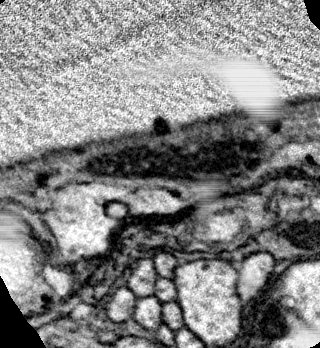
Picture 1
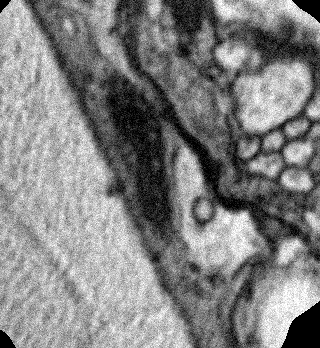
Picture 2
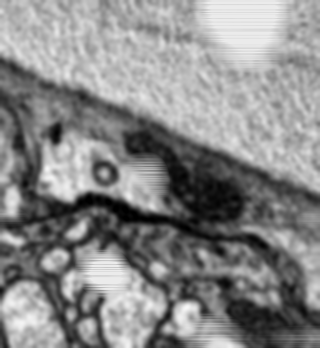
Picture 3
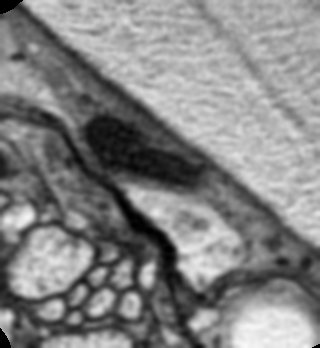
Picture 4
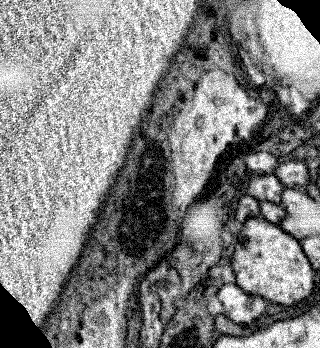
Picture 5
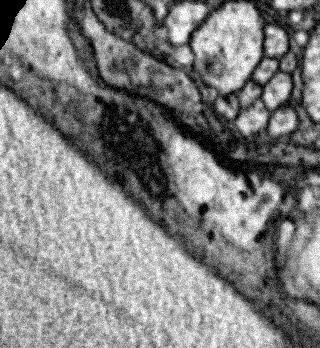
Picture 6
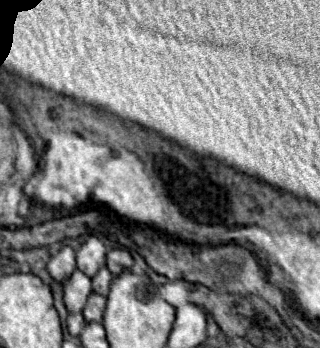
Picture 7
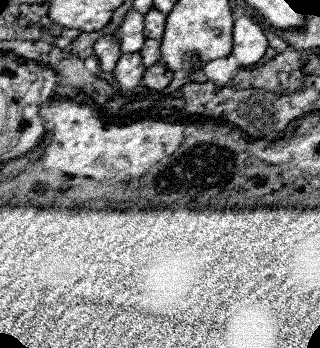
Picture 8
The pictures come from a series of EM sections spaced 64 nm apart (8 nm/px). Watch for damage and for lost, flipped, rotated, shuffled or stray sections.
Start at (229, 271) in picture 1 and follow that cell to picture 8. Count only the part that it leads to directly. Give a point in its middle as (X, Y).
(199, 28)

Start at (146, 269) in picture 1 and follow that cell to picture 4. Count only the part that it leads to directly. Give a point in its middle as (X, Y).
(121, 277)

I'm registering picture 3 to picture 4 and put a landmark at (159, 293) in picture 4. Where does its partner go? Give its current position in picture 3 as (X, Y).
(54, 229)

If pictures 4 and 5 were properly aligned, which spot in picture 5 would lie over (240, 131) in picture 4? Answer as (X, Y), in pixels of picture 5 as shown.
(98, 105)

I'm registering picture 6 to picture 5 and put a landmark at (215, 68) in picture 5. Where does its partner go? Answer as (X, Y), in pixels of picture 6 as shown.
(253, 250)

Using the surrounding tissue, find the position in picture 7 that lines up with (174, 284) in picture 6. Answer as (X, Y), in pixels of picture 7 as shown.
(112, 74)

